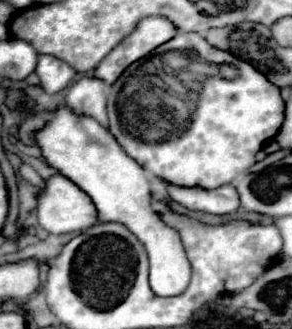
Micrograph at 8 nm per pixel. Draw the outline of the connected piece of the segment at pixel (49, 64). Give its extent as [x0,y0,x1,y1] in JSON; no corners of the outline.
[35,55,77,93]

